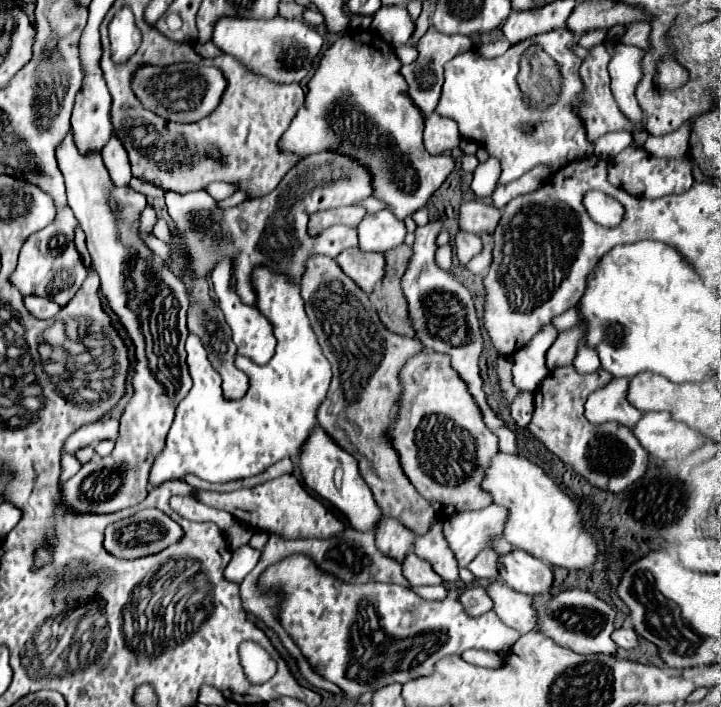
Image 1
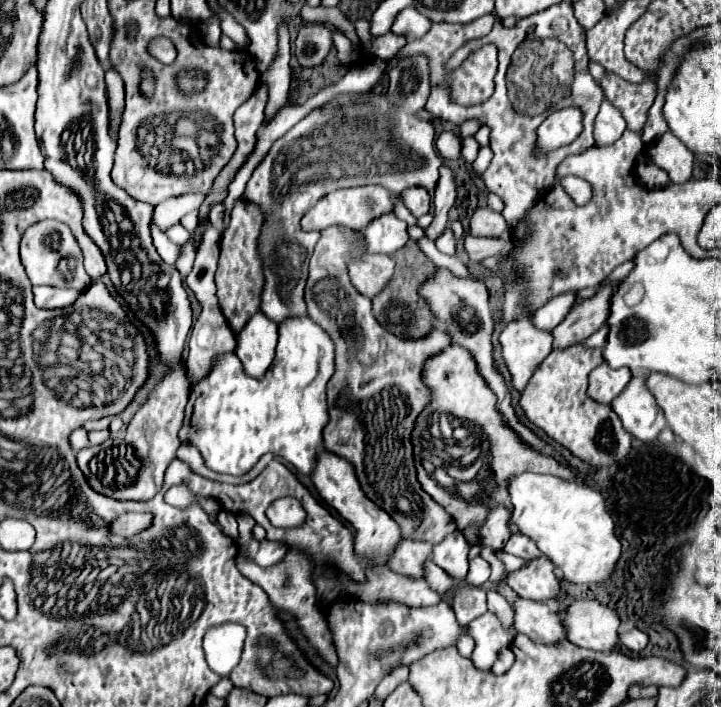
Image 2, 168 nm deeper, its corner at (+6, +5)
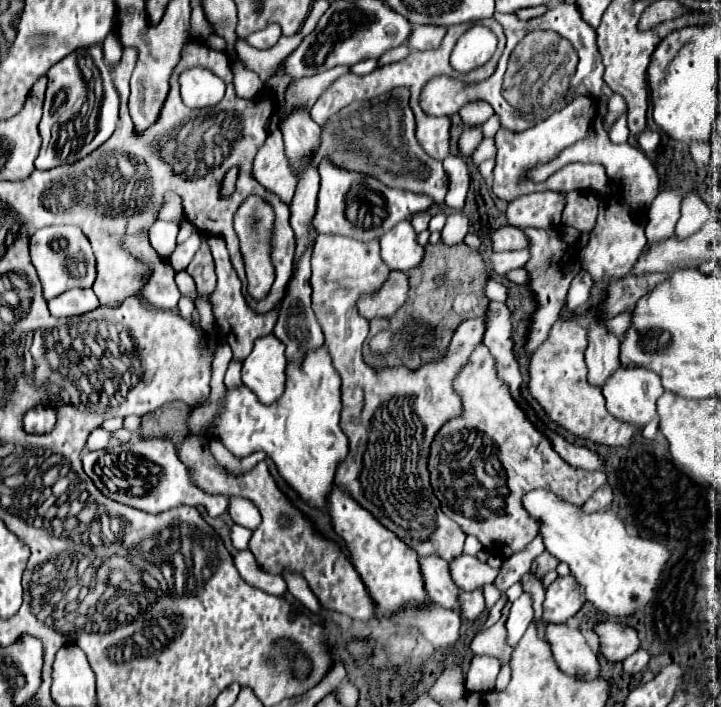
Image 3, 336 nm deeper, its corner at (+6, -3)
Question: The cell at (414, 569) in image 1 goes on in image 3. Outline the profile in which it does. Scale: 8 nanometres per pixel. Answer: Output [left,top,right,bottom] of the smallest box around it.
[457,589,485,621]

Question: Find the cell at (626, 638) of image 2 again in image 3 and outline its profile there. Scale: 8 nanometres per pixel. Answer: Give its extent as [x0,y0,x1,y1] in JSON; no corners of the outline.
[623,649,649,675]

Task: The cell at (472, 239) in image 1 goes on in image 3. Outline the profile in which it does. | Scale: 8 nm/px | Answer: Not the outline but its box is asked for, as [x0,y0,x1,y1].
[489,249,529,275]

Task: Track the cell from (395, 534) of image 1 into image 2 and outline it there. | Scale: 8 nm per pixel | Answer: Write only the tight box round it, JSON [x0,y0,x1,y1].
[389,541,433,579]

